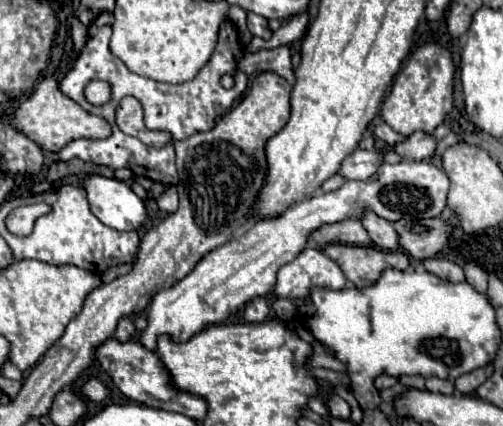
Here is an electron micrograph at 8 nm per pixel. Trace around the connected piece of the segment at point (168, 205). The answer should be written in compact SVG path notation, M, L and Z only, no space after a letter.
M168 187L164 189L164 193L156 199L156 203L160 210L167 213L174 213L178 209L179 199L176 197L176 187Z

